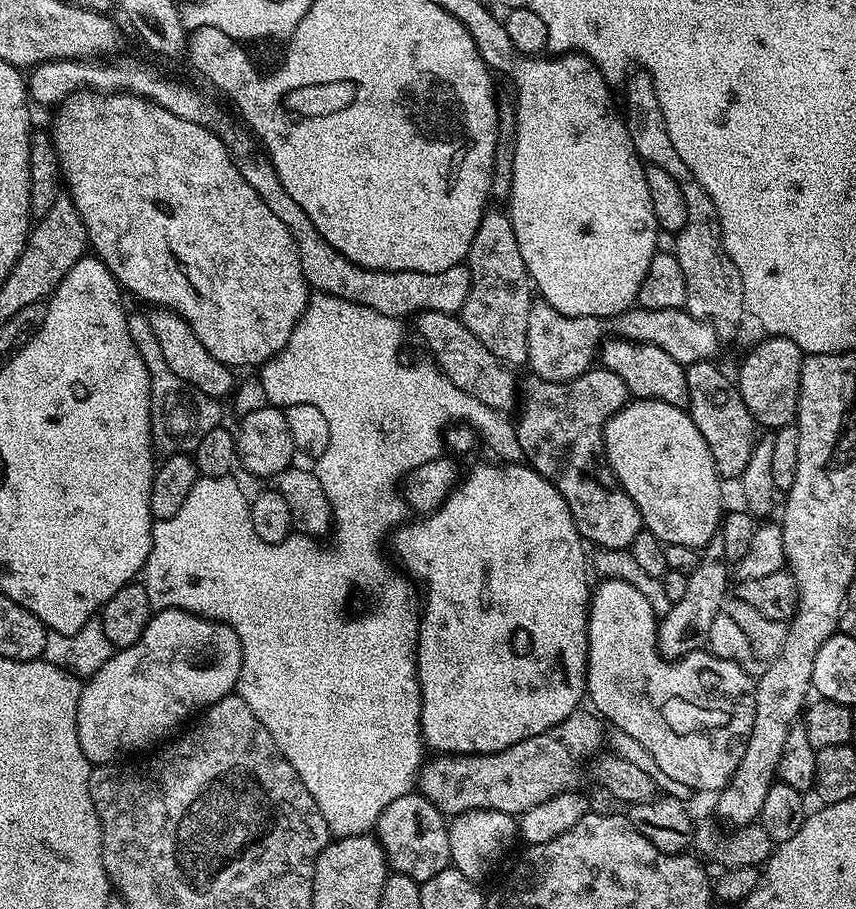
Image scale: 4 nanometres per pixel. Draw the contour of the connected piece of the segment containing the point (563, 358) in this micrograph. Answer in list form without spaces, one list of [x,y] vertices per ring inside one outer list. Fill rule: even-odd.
[[[537,299],[530,310],[528,323],[527,367],[544,380],[562,382],[573,380],[593,367],[598,349],[605,339],[605,321],[598,316],[563,316],[542,299]]]

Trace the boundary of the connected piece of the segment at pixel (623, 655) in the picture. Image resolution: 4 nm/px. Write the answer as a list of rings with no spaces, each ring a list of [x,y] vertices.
[[[601,579],[601,584],[591,589],[590,599],[588,601],[588,669],[584,675],[586,685],[586,696],[590,701],[591,707],[609,725],[613,724],[620,732],[625,732],[630,739],[636,744],[641,744],[648,751],[650,759],[656,763],[655,771],[661,777],[665,776],[668,780],[673,780],[676,784],[681,784],[684,788],[701,788],[704,792],[719,793],[721,788],[725,788],[730,782],[730,778],[734,774],[734,770],[738,770],[738,762],[742,762],[742,754],[746,750],[746,742],[750,738],[750,730],[754,726],[754,687],[753,677],[742,670],[742,666],[738,666],[734,661],[726,658],[718,658],[711,650],[699,650],[686,654],[680,659],[664,659],[660,655],[659,646],[656,645],[656,629],[658,617],[651,604],[647,600],[646,595],[642,591],[631,585],[630,582],[614,579]]]

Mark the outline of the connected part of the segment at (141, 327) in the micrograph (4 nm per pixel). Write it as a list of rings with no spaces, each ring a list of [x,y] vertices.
[[[142,311],[132,312],[128,318],[130,338],[134,338],[134,346],[138,346],[138,354],[142,354],[142,362],[146,362],[146,370],[150,378],[150,402],[152,403],[152,442],[157,453],[164,456],[178,456],[195,453],[198,442],[210,430],[221,427],[220,408],[213,397],[202,394],[190,382],[182,382],[170,366],[166,366],[166,358],[162,358],[162,350],[158,347],[158,338],[154,338],[154,330],[150,330],[150,322]]]

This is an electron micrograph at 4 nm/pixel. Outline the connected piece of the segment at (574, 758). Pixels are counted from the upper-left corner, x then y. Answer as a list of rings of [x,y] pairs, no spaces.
[[[584,711],[572,712],[562,722],[550,726],[550,730],[501,752],[485,756],[436,754],[431,757],[433,760],[425,759],[418,777],[419,795],[425,796],[448,818],[479,808],[519,817],[548,798],[579,789],[580,772],[582,776],[586,762],[604,748],[605,725],[601,717]]]

